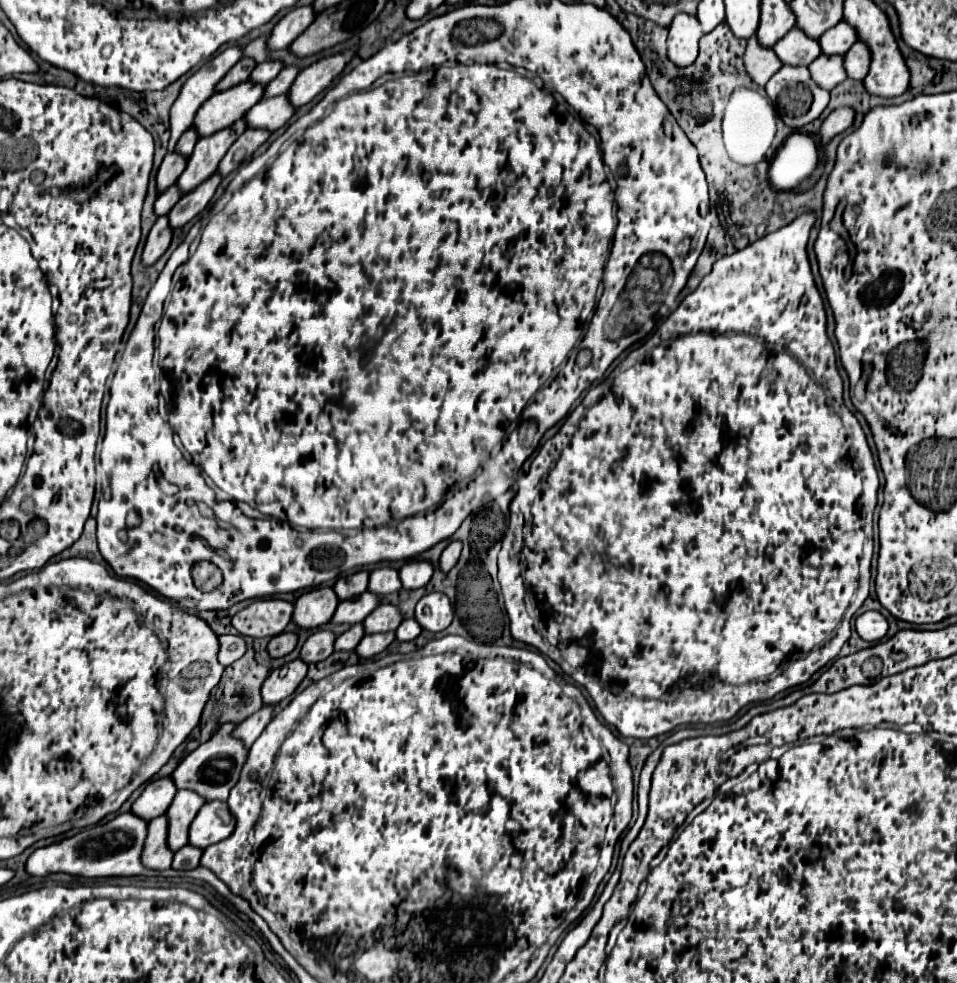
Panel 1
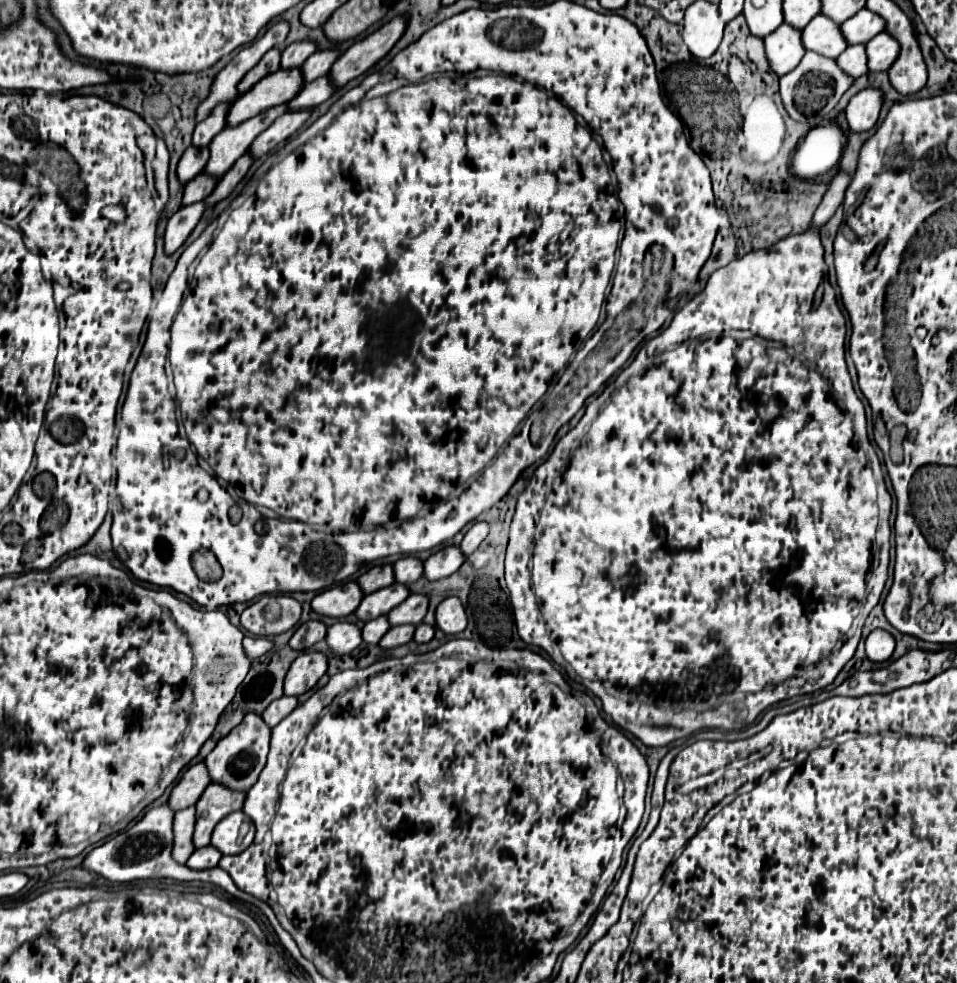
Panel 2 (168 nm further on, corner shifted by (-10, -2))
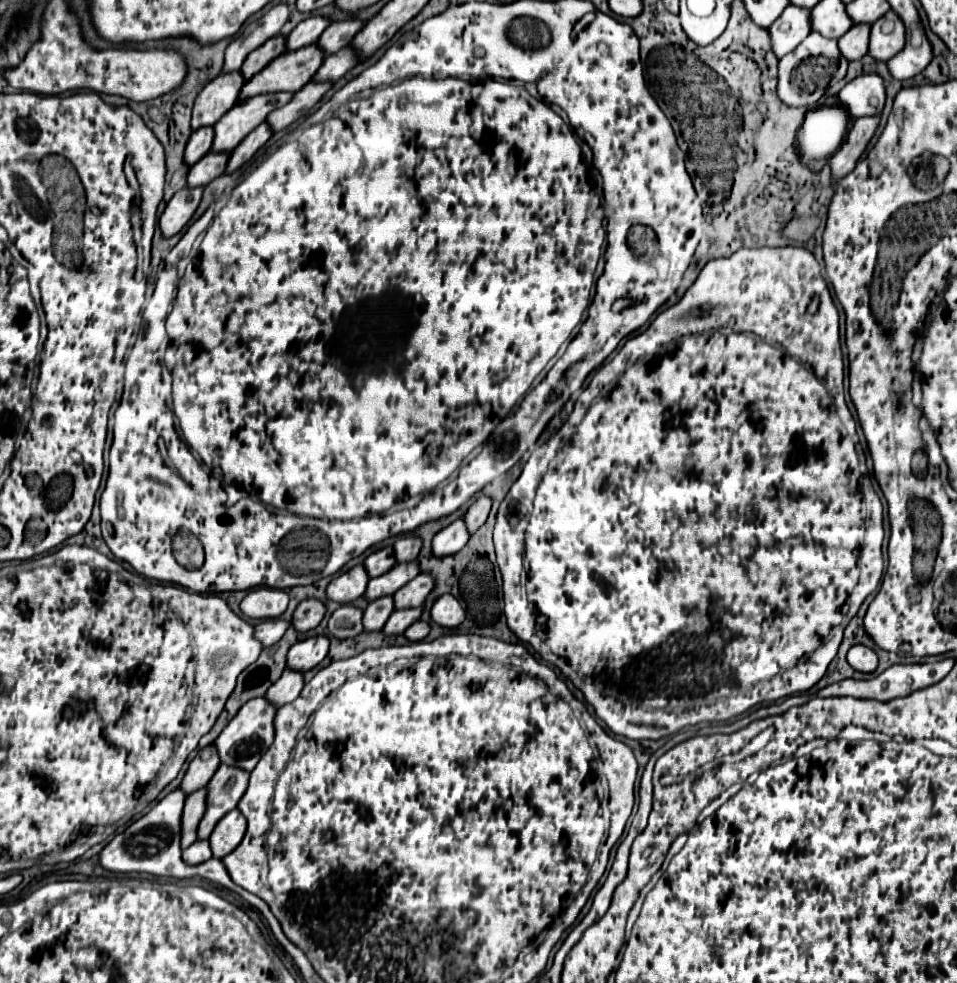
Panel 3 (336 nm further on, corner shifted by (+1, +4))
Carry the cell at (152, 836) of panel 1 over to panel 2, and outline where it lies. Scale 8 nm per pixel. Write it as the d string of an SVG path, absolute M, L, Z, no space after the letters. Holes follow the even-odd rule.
M194 806L176 812L176 822L174 822L174 858L180 864L186 864L186 860L196 850L194 842L192 842L194 824L196 824L196 808Z

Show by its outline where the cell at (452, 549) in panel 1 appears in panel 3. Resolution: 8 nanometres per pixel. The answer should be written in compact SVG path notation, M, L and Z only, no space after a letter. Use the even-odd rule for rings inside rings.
M481 496L463 516L465 520L465 526L469 528L469 534L475 534L487 520L487 514L491 510L491 500L487 496Z

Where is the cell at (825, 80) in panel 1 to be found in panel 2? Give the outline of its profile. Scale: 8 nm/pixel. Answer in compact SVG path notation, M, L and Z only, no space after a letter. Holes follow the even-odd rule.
M854 44L848 46L838 58L836 58L838 66L852 74L852 78L858 78L862 74L868 72L868 58L866 58L866 46L864 44Z

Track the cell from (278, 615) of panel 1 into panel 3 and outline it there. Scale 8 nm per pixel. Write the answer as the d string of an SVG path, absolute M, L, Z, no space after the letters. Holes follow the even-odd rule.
M257 588L243 598L239 608L247 618L261 620L261 618L279 618L287 610L287 604L289 596L283 590Z

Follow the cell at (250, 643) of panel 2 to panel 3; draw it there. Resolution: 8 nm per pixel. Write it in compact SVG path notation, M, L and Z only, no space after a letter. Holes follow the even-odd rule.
M265 620L265 622L255 626L255 634L253 636L257 636L257 642L263 648L269 648L269 646L273 646L273 644L277 644L281 640L281 636L285 634L287 628L289 628L289 622L283 622L283 620Z

